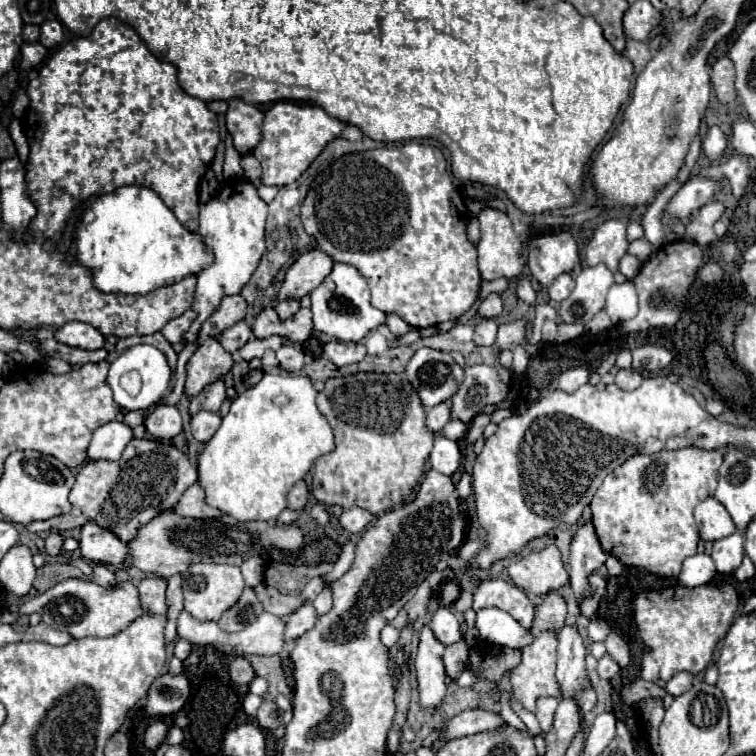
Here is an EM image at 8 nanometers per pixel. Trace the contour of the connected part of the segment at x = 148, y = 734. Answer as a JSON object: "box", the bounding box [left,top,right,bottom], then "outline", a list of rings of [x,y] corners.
{"box":[143,720,169,752],"outline":[[[161,720],[155,722],[155,724],[151,724],[151,726],[147,726],[147,730],[145,730],[145,734],[143,734],[143,744],[145,744],[145,748],[151,750],[151,752],[155,752],[155,750],[161,746],[161,742],[165,740],[167,732],[169,732],[169,726],[167,726],[165,722],[161,722]]]}

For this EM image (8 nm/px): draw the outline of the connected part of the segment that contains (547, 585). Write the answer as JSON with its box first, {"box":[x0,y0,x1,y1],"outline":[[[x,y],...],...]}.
{"box":[509,546,569,596],"outline":[[[549,546],[529,556],[513,558],[509,576],[525,592],[533,592],[539,596],[557,592],[569,584],[569,572],[561,560],[561,552],[557,550],[557,546]]]}

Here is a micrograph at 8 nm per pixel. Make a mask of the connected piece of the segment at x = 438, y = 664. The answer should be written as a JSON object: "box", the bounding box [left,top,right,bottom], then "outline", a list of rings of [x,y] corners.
{"box":[415,628,445,710],"outline":[[[431,628],[421,630],[419,650],[415,658],[417,682],[419,682],[419,706],[423,710],[439,708],[445,700],[445,666],[443,666],[445,646],[433,636]]]}

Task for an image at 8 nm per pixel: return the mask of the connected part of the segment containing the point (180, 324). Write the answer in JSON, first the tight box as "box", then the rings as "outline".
{"box":[161,310,195,344],"outline":[[[187,310],[185,314],[181,314],[179,318],[173,318],[173,320],[169,320],[163,328],[161,328],[161,334],[165,336],[165,340],[167,342],[171,342],[171,344],[175,344],[175,342],[181,342],[181,336],[183,336],[183,332],[191,326],[191,322],[195,320],[195,312],[193,310]]]}

